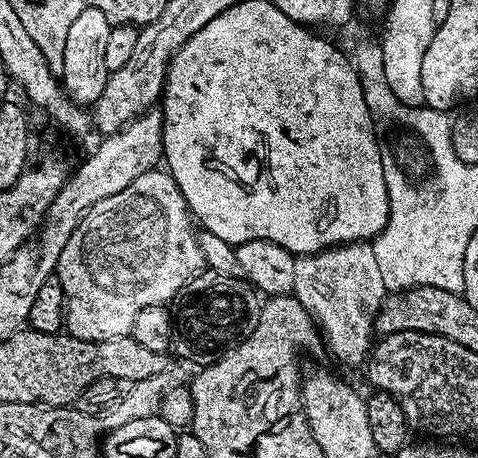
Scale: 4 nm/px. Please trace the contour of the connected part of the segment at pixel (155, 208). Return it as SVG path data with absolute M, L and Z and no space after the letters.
M162 169L144 173L128 189L120 189L120 193L112 193L112 197L104 197L104 201L92 205L76 225L72 237L68 237L56 272L66 294L65 330L84 341L127 338L140 309L169 304L203 267L196 227L176 181Z

